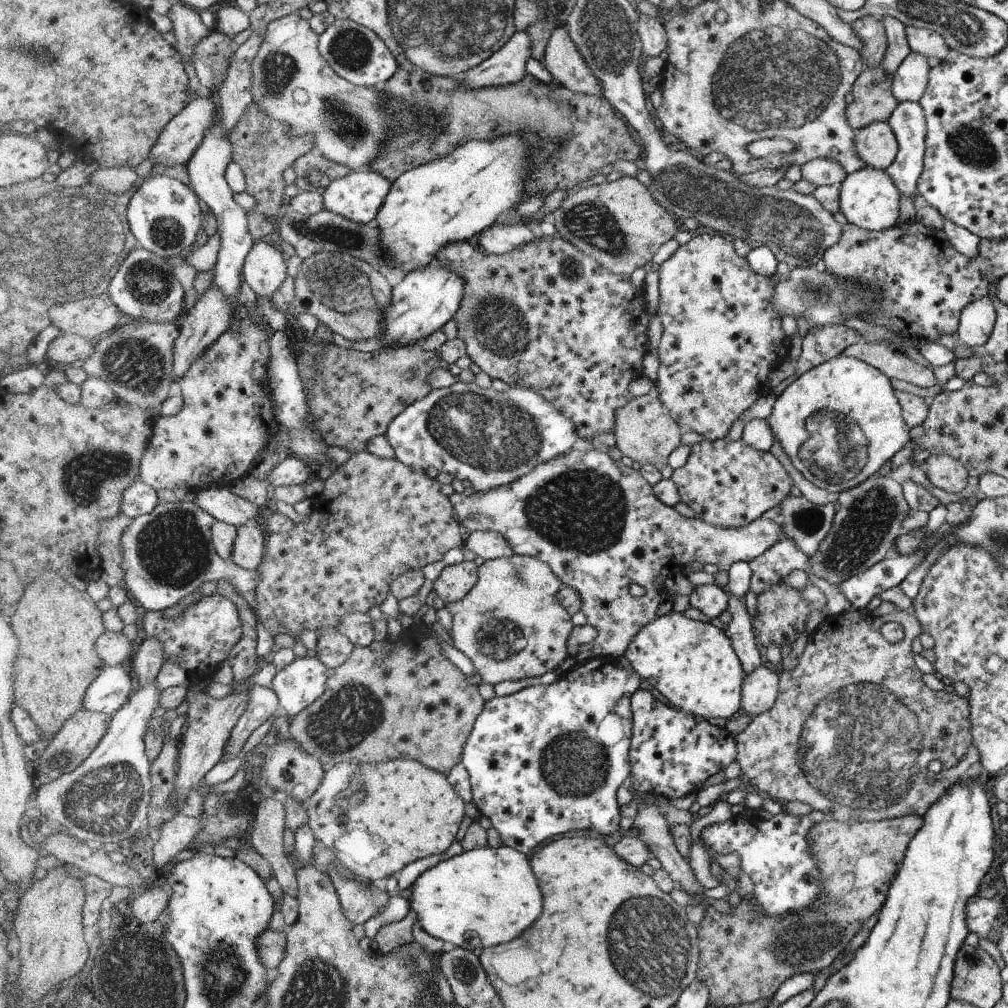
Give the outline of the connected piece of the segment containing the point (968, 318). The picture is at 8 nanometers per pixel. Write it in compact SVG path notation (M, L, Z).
M984 296L969 304L962 313L957 337L968 347L982 346L992 335L996 312L992 299Z

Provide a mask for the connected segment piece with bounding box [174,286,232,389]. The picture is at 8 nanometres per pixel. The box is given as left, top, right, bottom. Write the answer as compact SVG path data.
M212 286L201 296L201 299L196 303L195 307L192 307L186 313L184 319L181 321L182 336L176 342L174 374L176 374L177 389L182 378L192 370L192 366L200 360L202 354L206 354L220 340L220 336L229 330L232 324L230 312L232 312L230 310L230 304L226 302L226 298L220 292L220 288L218 286Z

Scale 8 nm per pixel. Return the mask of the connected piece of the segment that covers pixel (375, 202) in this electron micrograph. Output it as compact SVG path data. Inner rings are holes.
M369 168L352 171L347 176L326 183L323 194L324 209L334 212L339 216L351 219L353 222L370 224L383 208L387 195L391 191L391 180L384 178Z

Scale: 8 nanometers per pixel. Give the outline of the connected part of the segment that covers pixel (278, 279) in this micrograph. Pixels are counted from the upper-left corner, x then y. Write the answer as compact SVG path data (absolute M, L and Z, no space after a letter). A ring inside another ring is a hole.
M259 241L250 248L243 264L244 282L257 297L272 298L287 278L287 262L278 245Z

